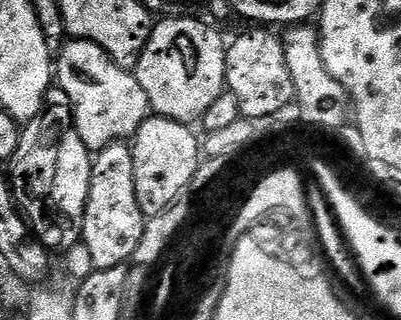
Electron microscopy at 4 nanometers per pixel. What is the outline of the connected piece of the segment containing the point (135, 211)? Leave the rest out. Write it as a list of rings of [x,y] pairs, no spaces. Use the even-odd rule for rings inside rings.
[[[119,142],[108,145],[93,157],[92,186],[88,190],[88,206],[84,210],[81,243],[86,244],[95,268],[100,270],[126,264],[133,257],[136,246],[140,246],[140,238],[146,229],[147,217],[142,215],[136,202],[136,178],[132,174],[133,153],[134,149],[129,143]]]

